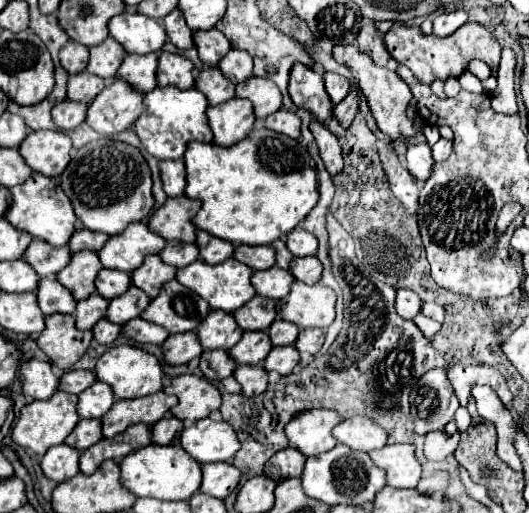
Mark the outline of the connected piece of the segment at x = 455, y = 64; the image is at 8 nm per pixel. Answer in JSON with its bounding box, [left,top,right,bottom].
[384,22,502,84]

